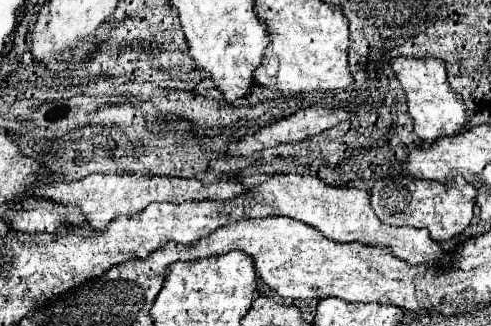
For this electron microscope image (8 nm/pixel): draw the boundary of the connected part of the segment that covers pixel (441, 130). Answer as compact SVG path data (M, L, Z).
M394 57L390 61L390 67L404 87L408 113L414 119L414 133L420 139L424 139L426 143L432 143L438 137L456 135L462 131L462 127L466 123L466 107L462 103L462 97L450 91L442 59L436 59L436 57L426 57L426 59Z

